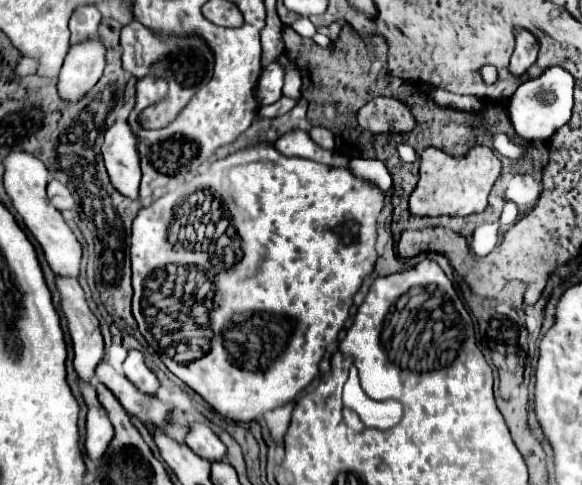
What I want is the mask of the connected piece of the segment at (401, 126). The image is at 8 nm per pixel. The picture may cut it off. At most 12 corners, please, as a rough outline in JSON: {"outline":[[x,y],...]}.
{"outline":[[379,96],[360,108],[370,132],[408,132],[416,120],[400,100]]}

